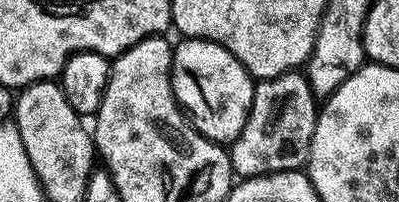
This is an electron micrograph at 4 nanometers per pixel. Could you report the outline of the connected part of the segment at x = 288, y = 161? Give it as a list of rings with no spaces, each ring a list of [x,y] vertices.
[[[288,70],[274,78],[261,79],[254,87],[252,108],[244,132],[229,147],[230,163],[239,179],[276,172],[302,170],[310,161],[310,145],[320,106],[305,73]]]

